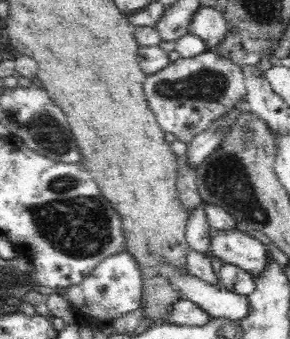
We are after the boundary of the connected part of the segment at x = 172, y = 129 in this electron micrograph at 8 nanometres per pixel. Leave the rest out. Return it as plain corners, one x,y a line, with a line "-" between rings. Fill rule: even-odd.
207,50
192,57
180,56
146,78
143,84
145,94
160,128
165,133
173,133
176,140
181,140
187,146
203,130
207,130
211,122
223,118
246,101
247,87
241,67
214,50

